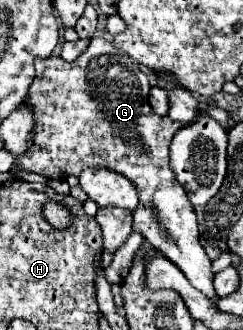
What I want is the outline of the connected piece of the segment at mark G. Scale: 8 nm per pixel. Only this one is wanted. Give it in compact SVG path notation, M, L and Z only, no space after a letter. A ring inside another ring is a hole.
M114 48L114 78L112 78L112 66L108 76L102 72L102 84L98 82L98 76L80 64L70 64L62 58L50 56L50 58L38 58L34 60L36 66L36 78L30 84L30 90L26 94L26 106L30 108L34 116L34 142L28 148L26 154L22 154L22 162L16 160L16 166L34 172L46 178L56 178L56 180L66 180L68 176L80 176L86 168L106 168L114 170L126 178L132 180L136 186L140 204L134 212L134 224L132 230L140 232L152 248L158 248L168 260L172 260L184 276L190 280L190 284L200 290L214 306L218 302L218 294L214 292L212 272L212 260L206 256L198 236L198 222L194 208L184 192L184 188L178 184L174 178L174 172L170 170L170 158L168 158L168 146L174 136L174 132L180 128L174 120L168 116L158 116L152 112L150 102L148 102L148 90L150 90L150 80L148 74L134 64L124 52Z

